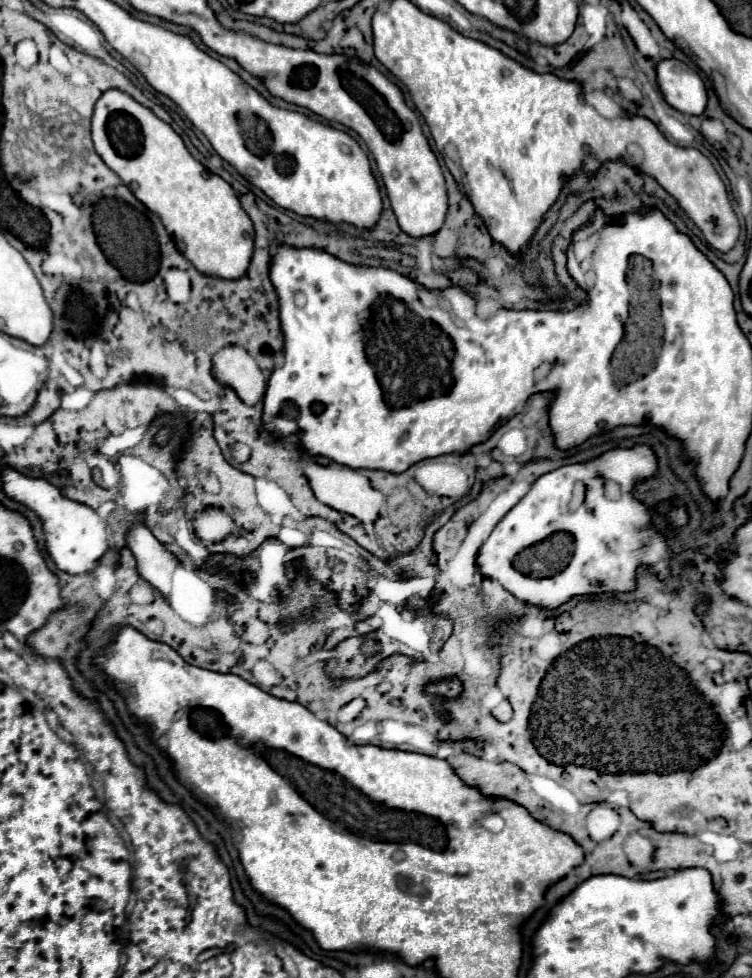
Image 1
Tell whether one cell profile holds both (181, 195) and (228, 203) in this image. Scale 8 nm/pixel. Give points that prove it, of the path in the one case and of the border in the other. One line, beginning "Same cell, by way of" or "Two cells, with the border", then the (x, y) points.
Same cell, by way of (204, 208)

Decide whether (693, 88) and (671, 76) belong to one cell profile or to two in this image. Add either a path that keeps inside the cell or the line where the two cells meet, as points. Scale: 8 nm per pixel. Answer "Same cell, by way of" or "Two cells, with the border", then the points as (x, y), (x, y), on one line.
Same cell, by way of (680, 86)

